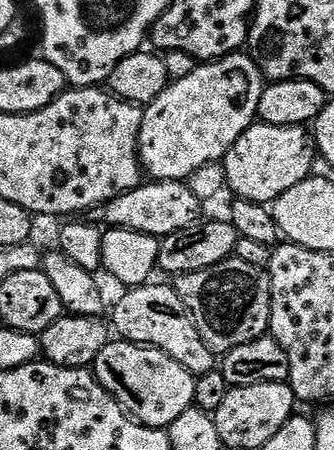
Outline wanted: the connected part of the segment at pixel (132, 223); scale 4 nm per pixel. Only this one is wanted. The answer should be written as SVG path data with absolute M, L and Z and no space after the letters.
M182 179L144 181L137 189L125 193L105 205L106 226L133 229L137 233L149 233L154 239L161 241L169 233L177 233L177 229L189 229L189 225L200 222L199 208L201 208L201 202L187 181Z

